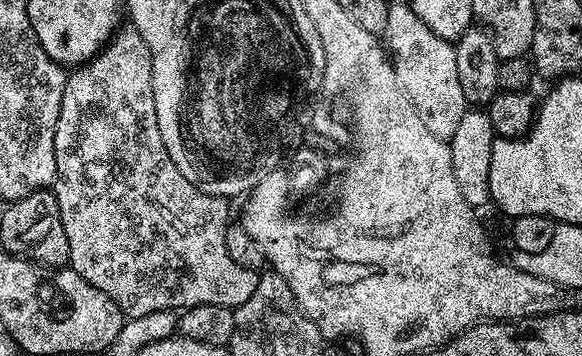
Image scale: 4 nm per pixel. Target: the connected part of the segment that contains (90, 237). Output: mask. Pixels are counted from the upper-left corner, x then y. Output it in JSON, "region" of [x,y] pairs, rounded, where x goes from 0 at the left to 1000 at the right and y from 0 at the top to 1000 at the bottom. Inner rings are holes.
{"region":[[[204,70],[189,98],[187,115],[160,160],[125,188],[115,205],[110,270],[103,281],[103,337],[96,337],[93,424],[96,427],[96,494],[89,531],[103,573],[103,618],[110,618],[110,654],[117,663],[119,756],[132,764],[144,787],[151,787],[158,809],[184,826],[203,857],[211,888],[216,893],[254,888],[254,876],[277,871],[311,876],[321,860],[344,854],[378,854],[405,865],[419,854],[419,843],[428,843],[433,820],[440,820],[445,761],[419,753],[405,742],[399,719],[392,719],[388,640],[399,624],[397,570],[387,556],[337,528],[337,517],[330,517],[330,506],[321,506],[316,483],[309,483],[309,472],[296,461],[296,438],[289,438],[289,416],[282,416],[282,390],[275,382],[273,354],[268,351],[268,281],[261,270],[261,146],[254,124],[247,124],[247,101],[234,90],[230,70]]]}

